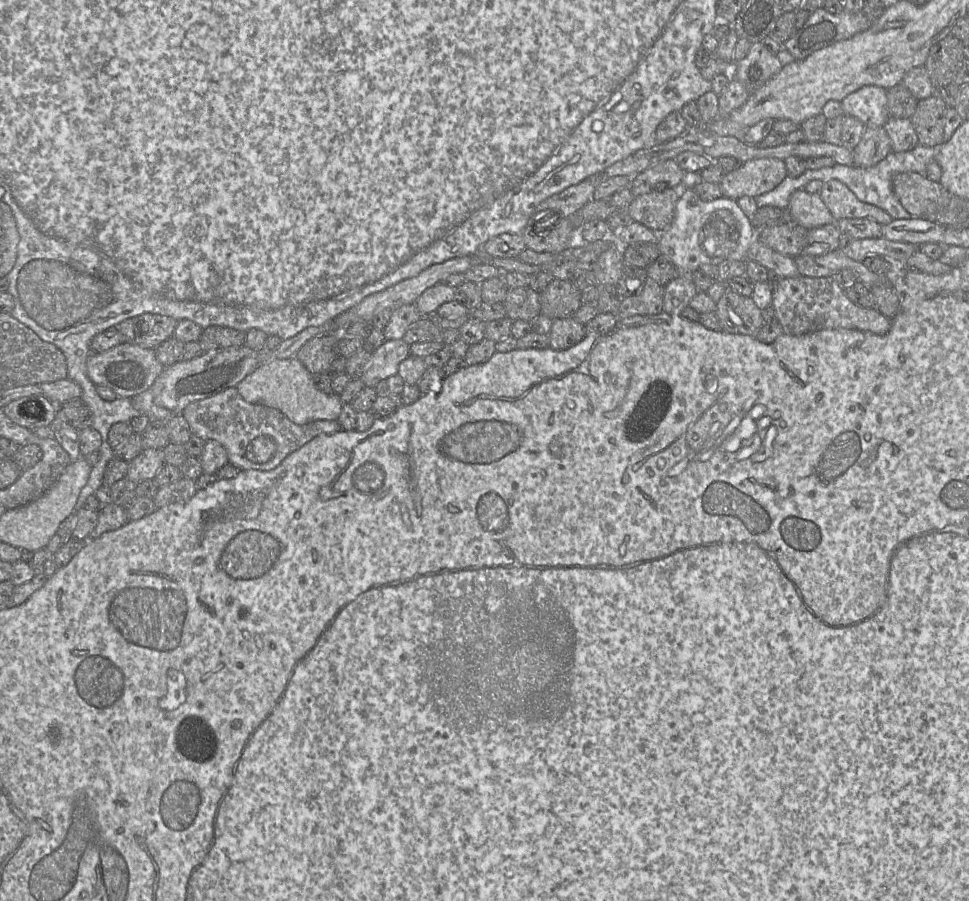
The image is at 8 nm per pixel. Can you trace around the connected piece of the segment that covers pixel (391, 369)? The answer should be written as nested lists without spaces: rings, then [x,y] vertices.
[[[403,339],[386,340],[372,353],[372,359],[360,379],[366,387],[398,374],[400,363],[410,356],[410,345]]]

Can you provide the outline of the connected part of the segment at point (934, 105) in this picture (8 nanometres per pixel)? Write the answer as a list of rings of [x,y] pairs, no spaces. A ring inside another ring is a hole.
[[[936,94],[918,102],[910,120],[919,144],[934,147],[943,143],[947,109],[946,103]]]

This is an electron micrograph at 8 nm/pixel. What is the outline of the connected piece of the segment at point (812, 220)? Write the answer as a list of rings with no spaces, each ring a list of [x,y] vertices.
[[[804,189],[796,190],[789,199],[788,210],[792,221],[803,226],[807,230],[811,230],[827,224],[835,222],[829,209],[826,207],[820,195],[810,194]]]

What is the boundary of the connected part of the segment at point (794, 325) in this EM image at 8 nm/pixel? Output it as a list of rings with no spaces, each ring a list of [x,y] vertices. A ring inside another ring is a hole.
[[[799,275],[776,279],[772,290],[771,307],[786,335],[803,336],[827,329],[855,329],[883,336],[891,330],[891,320],[876,308],[863,308],[854,304],[832,277],[814,278]]]

